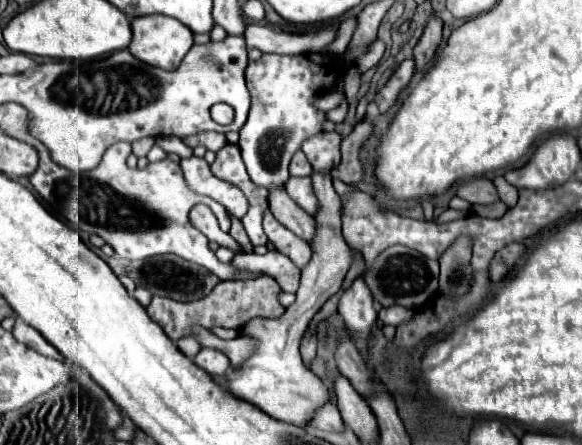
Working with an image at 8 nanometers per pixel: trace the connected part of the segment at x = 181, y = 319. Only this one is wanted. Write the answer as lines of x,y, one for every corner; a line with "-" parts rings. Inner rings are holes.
261,276
257,280
247,280
247,282
219,282
209,296
205,296
197,302
175,302
169,298
153,296
151,304
147,306
147,314
175,342
183,336
189,336
193,324
199,324
205,328
223,326
223,328
237,330
237,328
243,328
243,324
255,316
279,318
283,314
283,306
277,302
279,292
281,292
281,288
271,276

